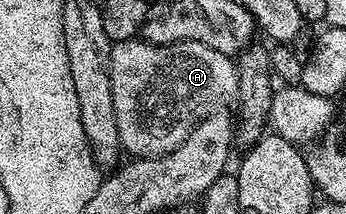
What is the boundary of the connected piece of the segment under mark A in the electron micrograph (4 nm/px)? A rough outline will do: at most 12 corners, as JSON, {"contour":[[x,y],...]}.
{"contour":[[117,40],[121,149],[170,154],[240,91],[202,42]]}

